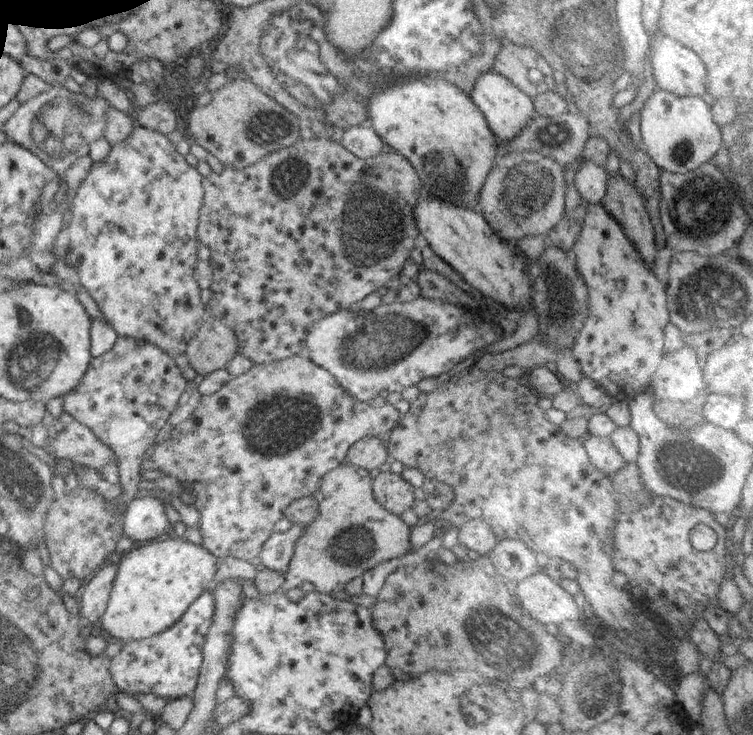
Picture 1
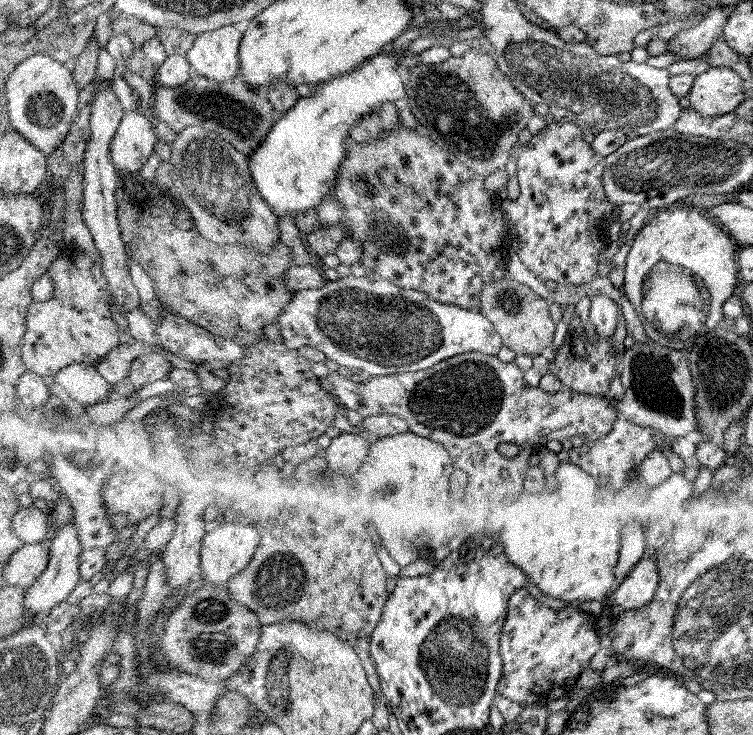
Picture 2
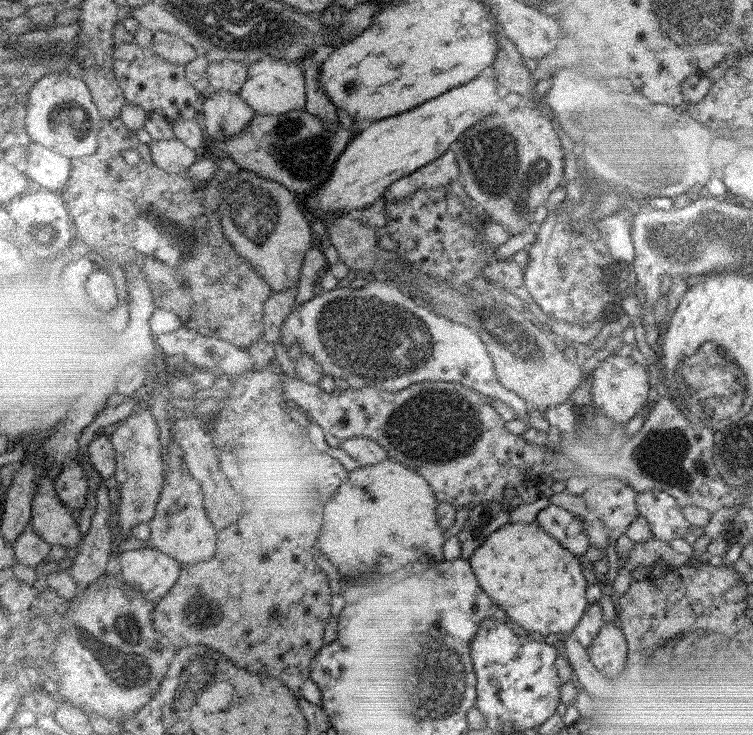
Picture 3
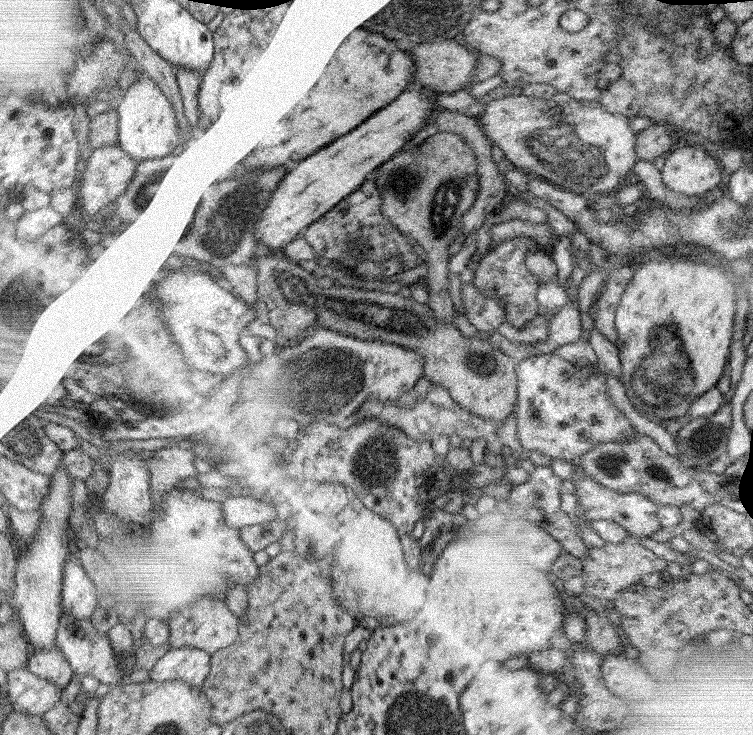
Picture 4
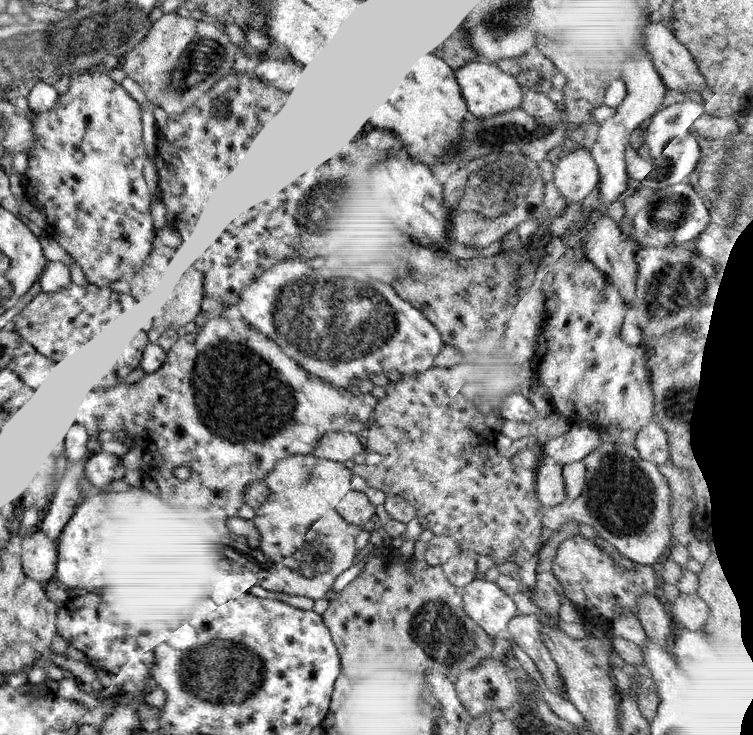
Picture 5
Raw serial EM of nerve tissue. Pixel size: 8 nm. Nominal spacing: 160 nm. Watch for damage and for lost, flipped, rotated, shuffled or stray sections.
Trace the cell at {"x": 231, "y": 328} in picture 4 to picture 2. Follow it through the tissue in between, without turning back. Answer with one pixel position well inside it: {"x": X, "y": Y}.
{"x": 217, "y": 186}

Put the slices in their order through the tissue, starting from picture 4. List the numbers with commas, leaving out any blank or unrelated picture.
4, 3, 2, 5, 1

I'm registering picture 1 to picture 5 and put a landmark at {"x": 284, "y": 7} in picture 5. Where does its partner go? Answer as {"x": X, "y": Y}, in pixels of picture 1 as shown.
{"x": 353, "y": 76}

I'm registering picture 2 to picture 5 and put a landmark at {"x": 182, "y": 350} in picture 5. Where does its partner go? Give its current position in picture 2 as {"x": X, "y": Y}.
{"x": 514, "y": 369}

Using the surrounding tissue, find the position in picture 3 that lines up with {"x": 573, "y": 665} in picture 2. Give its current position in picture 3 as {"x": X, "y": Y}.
{"x": 546, "y": 703}

